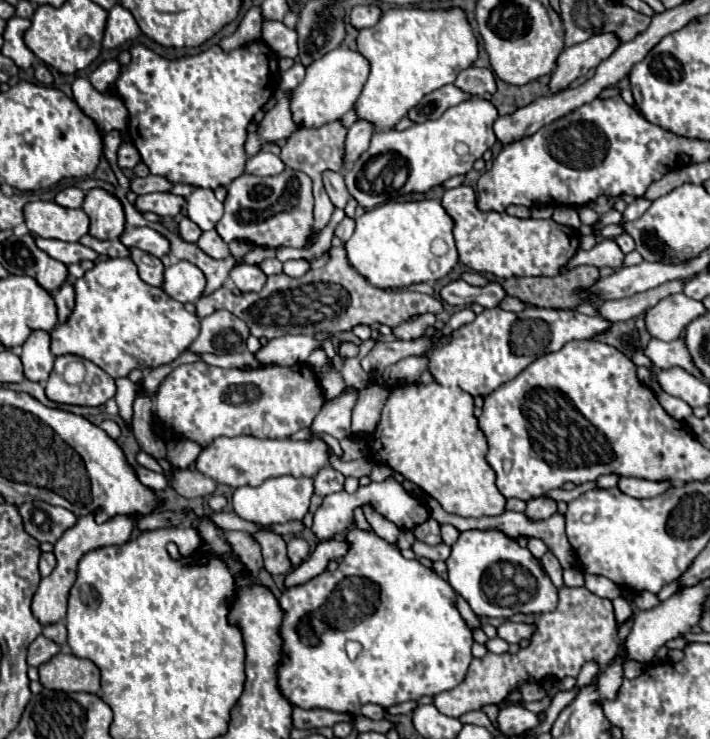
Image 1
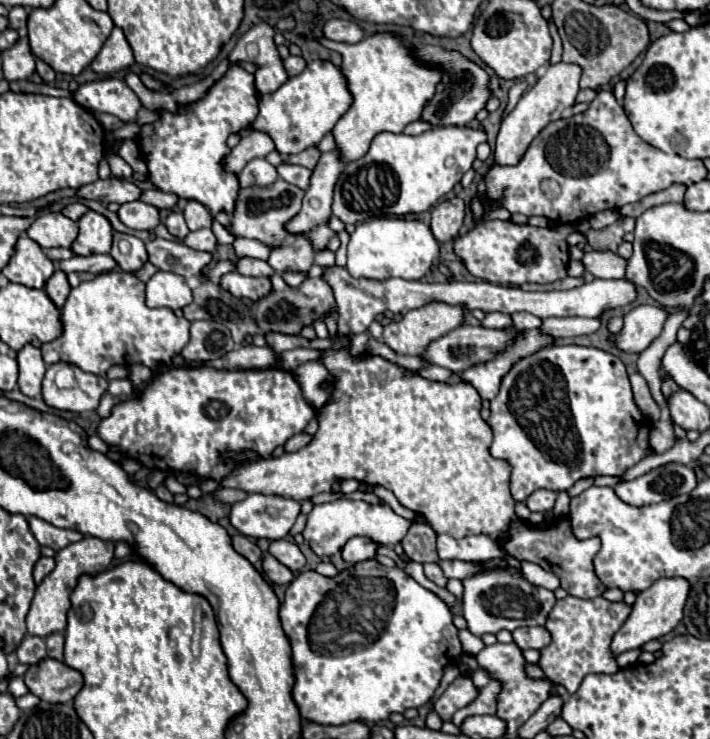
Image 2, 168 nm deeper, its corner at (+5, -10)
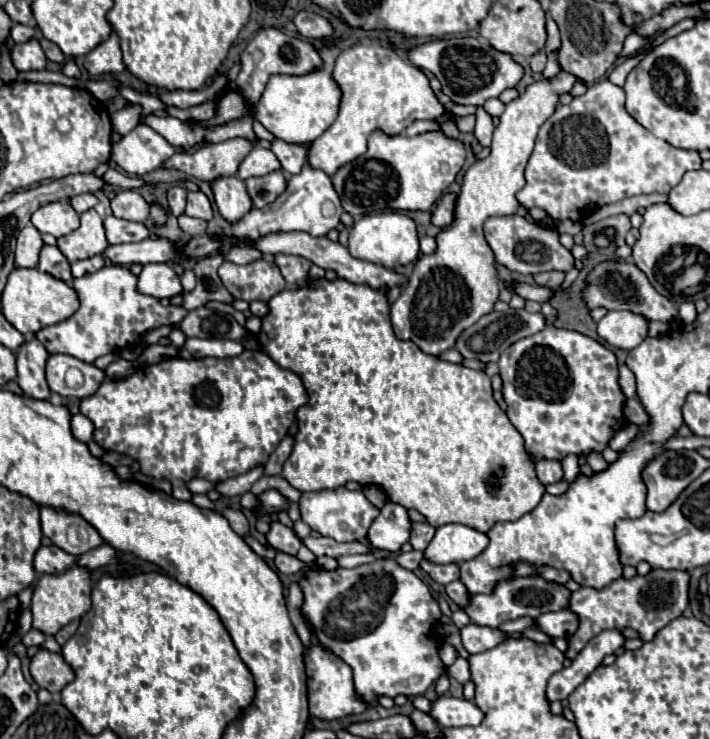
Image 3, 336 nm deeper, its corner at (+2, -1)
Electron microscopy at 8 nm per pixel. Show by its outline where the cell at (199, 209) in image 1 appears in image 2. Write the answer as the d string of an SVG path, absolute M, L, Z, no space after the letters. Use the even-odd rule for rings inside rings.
M188 201L184 207L184 219L190 231L212 227L212 213L198 201Z

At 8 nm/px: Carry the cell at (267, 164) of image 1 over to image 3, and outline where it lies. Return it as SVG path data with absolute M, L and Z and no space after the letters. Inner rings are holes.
M255 146L255 148L247 154L247 158L241 162L237 176L239 176L241 180L247 180L247 178L251 178L251 176L265 176L265 174L275 172L275 170L281 170L281 164L279 164L279 160L275 158L275 154L271 154L269 148Z

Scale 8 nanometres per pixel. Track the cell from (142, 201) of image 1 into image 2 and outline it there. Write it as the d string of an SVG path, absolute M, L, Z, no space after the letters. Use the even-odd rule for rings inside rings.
M144 201L124 203L118 211L120 221L130 229L148 229L154 231L160 223L160 211Z

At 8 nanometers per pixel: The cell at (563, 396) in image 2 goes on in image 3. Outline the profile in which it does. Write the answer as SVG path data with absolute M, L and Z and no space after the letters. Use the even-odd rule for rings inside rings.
M547 326L543 328L539 334L533 334L533 336L527 336L527 338L521 338L517 342L513 342L499 358L499 374L503 378L503 398L507 402L507 416L511 420L511 424L519 430L519 434L523 436L525 440L525 448L527 452L531 454L531 458L539 460L539 458L551 458L551 460L563 460L563 456L567 454L577 454L577 456L583 456L587 454L589 450L597 450L597 452L603 452L603 448L607 446L609 438L621 428L623 424L623 404L625 404L625 396L617 384L617 358L615 354L605 348L603 344L599 344L597 340L581 334L581 332L575 332L575 330L565 330L565 328L555 328L555 326ZM541 414L547 414L551 420L549 422L543 422L541 420Z

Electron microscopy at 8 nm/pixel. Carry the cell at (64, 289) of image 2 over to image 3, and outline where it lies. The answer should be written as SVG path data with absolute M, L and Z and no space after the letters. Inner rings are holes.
M43 246L41 252L39 252L39 264L37 268L41 272L49 272L53 274L55 278L59 280L65 280L65 282L71 282L73 276L71 276L71 268L69 268L69 262L67 258L63 258L61 250L57 246Z

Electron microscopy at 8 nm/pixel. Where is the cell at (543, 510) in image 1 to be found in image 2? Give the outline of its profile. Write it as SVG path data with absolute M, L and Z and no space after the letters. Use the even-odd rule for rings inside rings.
M534 491L526 499L526 505L528 505L530 511L544 513L544 511L550 511L554 507L554 501L556 501L556 493L554 491Z

